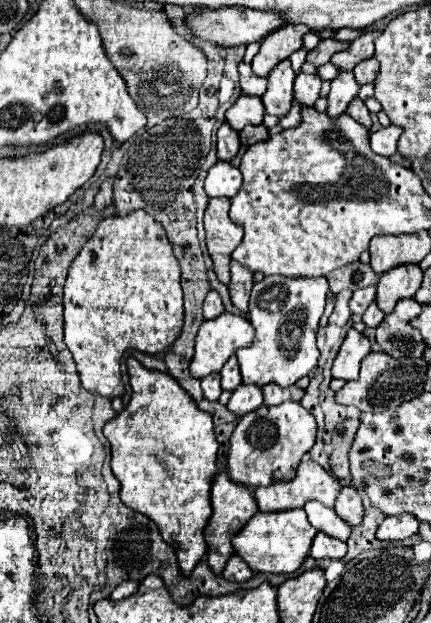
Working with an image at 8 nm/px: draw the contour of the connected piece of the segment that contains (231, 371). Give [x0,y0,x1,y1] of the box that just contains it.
[221,358,241,392]

